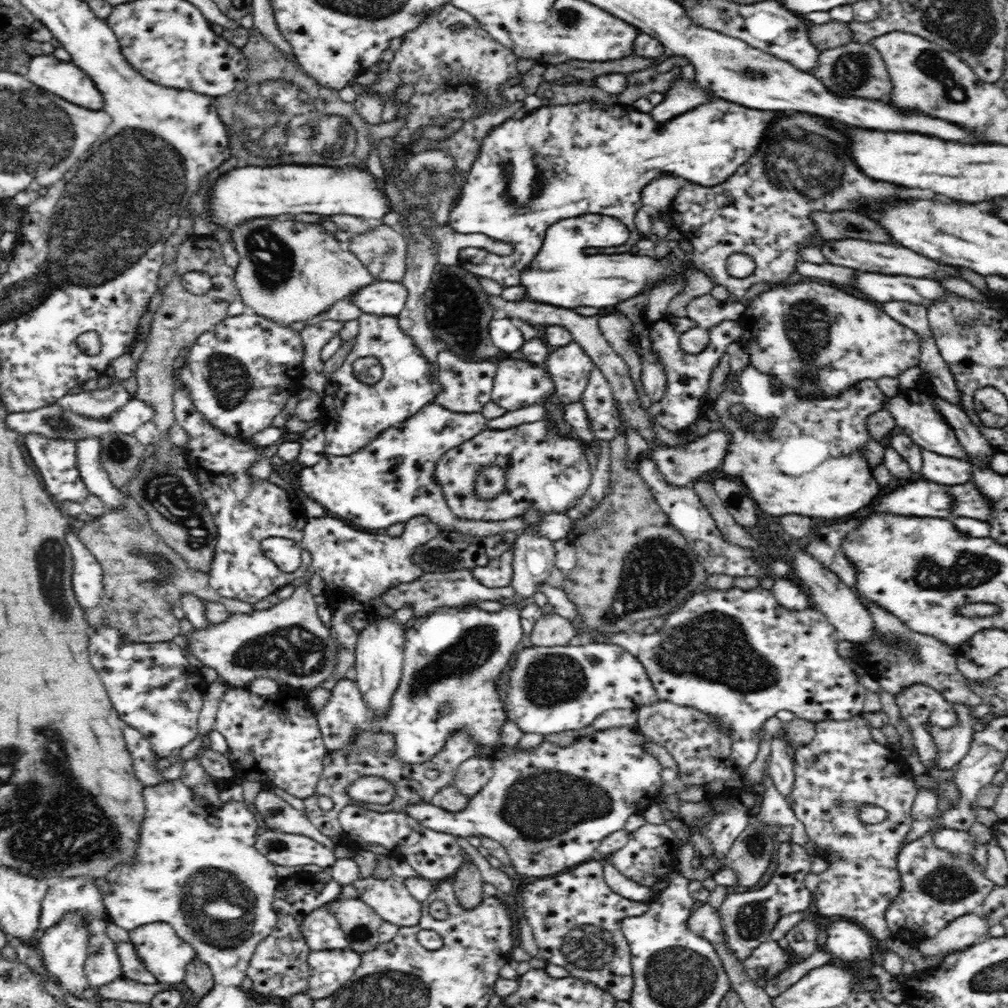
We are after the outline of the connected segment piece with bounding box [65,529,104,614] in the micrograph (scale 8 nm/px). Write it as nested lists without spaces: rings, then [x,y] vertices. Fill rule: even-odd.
[[[75,529],[65,537],[72,553],[72,588],[74,588],[76,600],[80,602],[80,608],[88,614],[104,594],[102,567],[80,541]]]

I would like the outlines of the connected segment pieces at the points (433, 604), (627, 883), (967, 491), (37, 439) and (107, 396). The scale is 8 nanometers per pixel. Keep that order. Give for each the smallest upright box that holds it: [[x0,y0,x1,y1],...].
[[380,569,514,618],[597,857,656,904],[948,480,994,522],[24,434,90,503],[52,382,131,422]]

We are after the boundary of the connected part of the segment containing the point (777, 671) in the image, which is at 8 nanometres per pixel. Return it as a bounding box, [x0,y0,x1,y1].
[539,583,866,770]

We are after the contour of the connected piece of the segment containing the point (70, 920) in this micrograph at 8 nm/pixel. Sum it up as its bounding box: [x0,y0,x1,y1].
[36,914,100,1002]

